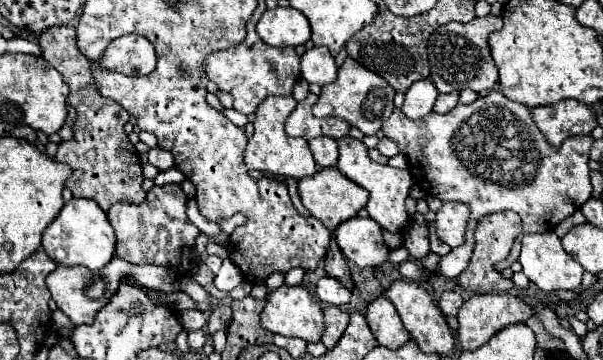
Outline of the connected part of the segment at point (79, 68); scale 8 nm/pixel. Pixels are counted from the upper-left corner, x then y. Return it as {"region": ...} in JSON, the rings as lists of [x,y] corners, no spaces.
{"region":[[[71,24],[53,26],[39,36],[39,46],[43,50],[43,58],[57,72],[61,72],[61,76],[69,84],[71,92],[67,96],[67,104],[77,110],[77,122],[73,126],[75,136],[67,142],[61,142],[55,156],[57,162],[67,162],[73,168],[73,174],[67,178],[65,186],[73,192],[75,198],[91,198],[105,212],[115,202],[143,202],[145,190],[141,188],[143,172],[139,154],[123,130],[129,120],[129,112],[97,92],[95,80],[91,76],[91,64],[75,46],[75,28]]]}

